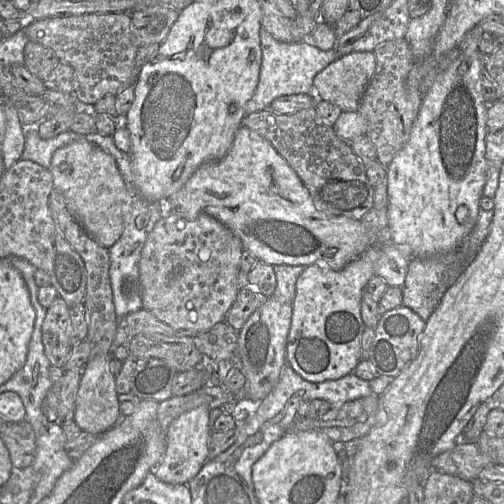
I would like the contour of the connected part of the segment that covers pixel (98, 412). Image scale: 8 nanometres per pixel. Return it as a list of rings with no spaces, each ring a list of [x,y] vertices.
[[[112,354],[90,358],[83,367],[75,401],[74,421],[82,431],[101,435],[120,419],[120,402],[116,391],[116,377],[111,371]]]

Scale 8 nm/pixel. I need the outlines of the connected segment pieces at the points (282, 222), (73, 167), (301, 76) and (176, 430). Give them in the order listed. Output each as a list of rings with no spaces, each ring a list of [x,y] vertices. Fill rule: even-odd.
[[[246,126],[237,130],[226,155],[202,164],[184,186],[160,200],[164,215],[178,214],[194,220],[201,213],[217,219],[242,241],[259,261],[272,266],[324,264],[341,270],[374,244],[380,247],[375,274],[388,286],[402,287],[412,258],[408,245],[396,245],[389,228],[371,237],[360,220],[320,211],[288,162],[271,143]]]
[[[77,141],[57,149],[51,159],[54,188],[63,195],[76,221],[98,244],[109,249],[120,238],[130,194],[114,158],[97,145]]]
[[[263,26],[260,28],[262,61],[259,81],[252,97],[245,105],[245,115],[270,108],[273,100],[284,95],[313,92],[315,76],[339,57],[335,49],[323,51],[308,41],[282,42],[275,39]]]
[[[199,406],[184,412],[167,427],[166,450],[160,463],[155,467],[154,474],[162,482],[168,484],[186,484],[195,477],[208,460],[210,425],[210,409]]]

